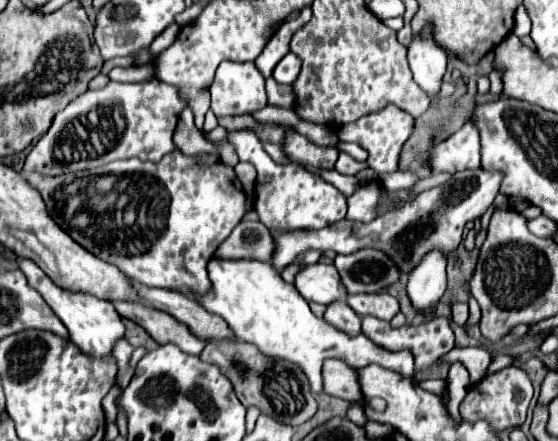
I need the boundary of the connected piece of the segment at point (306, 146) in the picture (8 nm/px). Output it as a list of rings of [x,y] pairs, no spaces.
[[[288,128],[284,134],[284,144],[282,150],[290,162],[302,164],[302,166],[312,166],[320,170],[334,170],[336,164],[336,148],[322,148],[312,144],[306,136],[298,134],[296,130]]]

